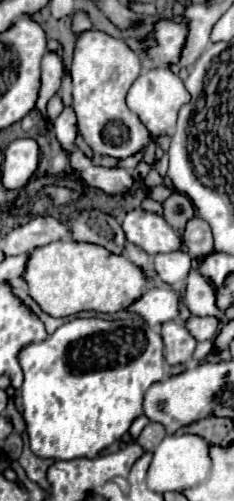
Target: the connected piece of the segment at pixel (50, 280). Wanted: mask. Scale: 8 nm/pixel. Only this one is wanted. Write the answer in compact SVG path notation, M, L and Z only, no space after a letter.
M58 240L32 252L24 278L28 282L30 296L40 304L46 314L54 318L72 316L82 310L126 310L142 296L142 290L148 286L148 278L144 276L142 268L134 266L122 254L112 254L102 246L74 240Z

